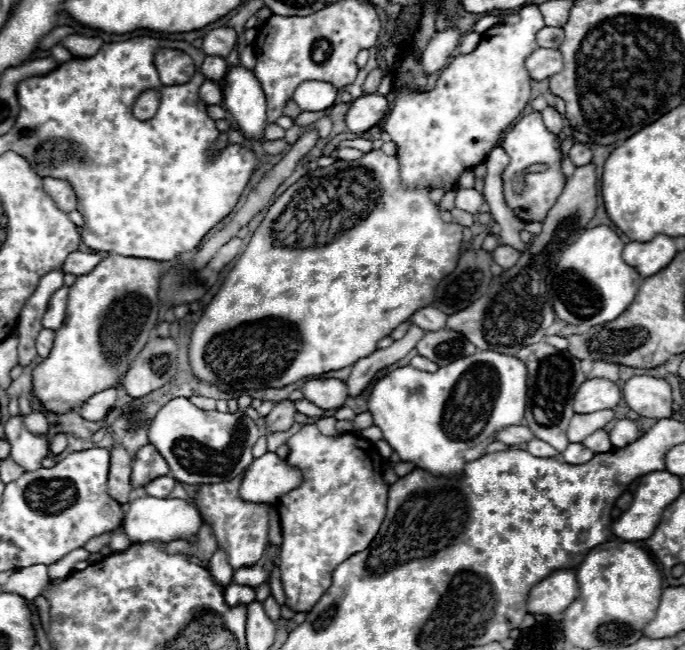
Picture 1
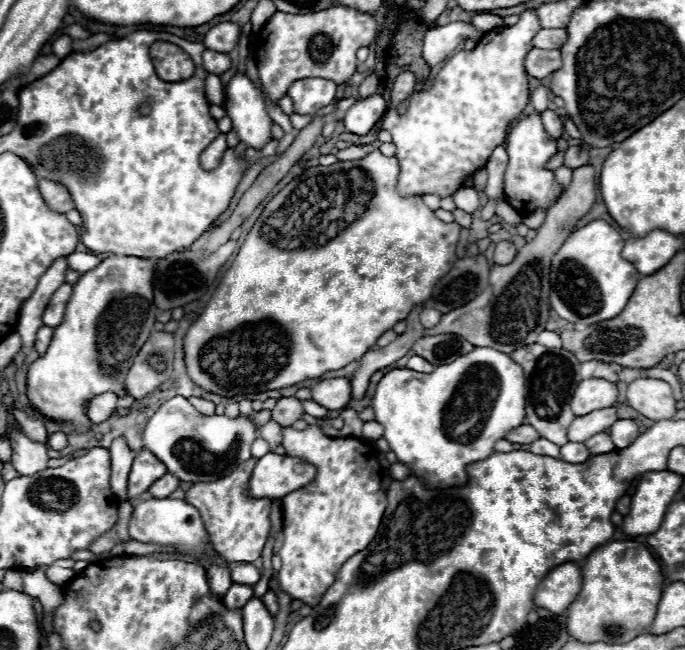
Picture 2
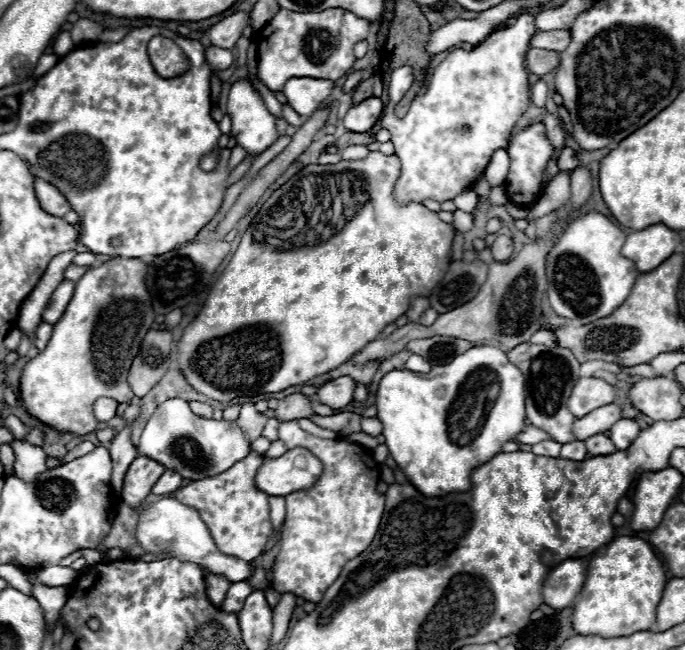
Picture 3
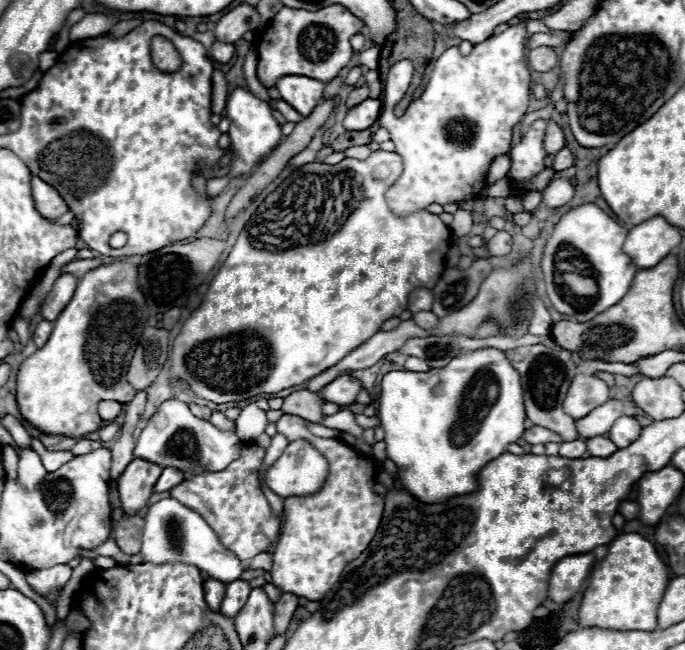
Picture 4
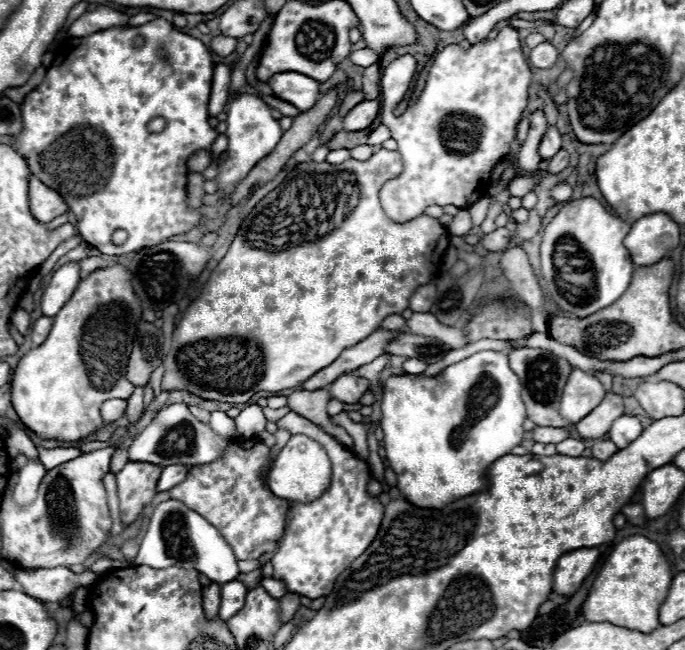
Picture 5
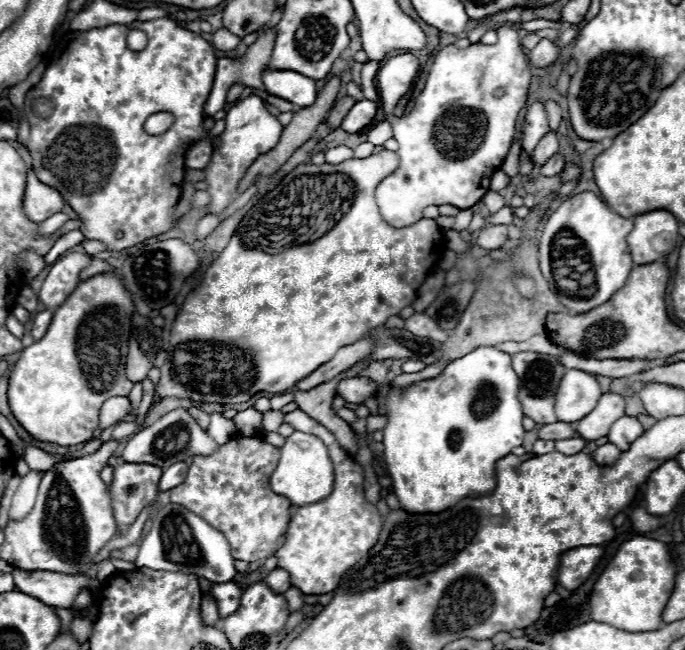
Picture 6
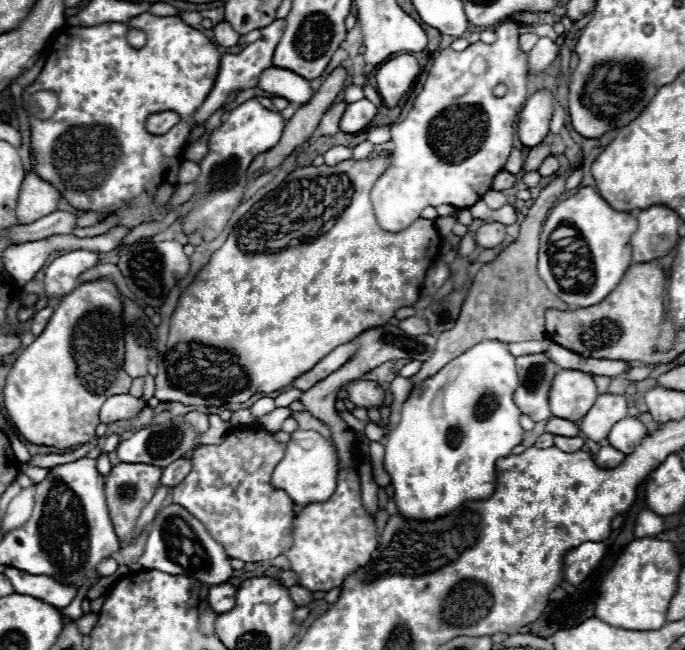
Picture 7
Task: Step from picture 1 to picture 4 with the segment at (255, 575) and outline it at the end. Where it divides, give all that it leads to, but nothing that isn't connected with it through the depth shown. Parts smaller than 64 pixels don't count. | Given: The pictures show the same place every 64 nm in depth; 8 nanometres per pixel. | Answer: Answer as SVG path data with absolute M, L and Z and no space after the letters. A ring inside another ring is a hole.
M164 498L148 508L144 516L140 554L144 556L146 562L154 562L154 564L182 562L182 564L198 566L208 576L226 584L240 580L244 572L242 562L230 550L224 550L224 546L220 546L220 540L216 538L208 522L204 522L200 514L196 514L192 508L180 504L174 498Z

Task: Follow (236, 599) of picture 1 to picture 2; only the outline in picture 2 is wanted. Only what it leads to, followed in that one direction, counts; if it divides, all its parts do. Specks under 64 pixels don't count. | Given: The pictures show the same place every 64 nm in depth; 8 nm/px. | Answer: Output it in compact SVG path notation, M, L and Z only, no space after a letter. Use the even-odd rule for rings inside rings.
M232 584L232 586L228 588L228 592L224 594L222 602L228 606L228 610L234 610L234 608L242 608L252 596L254 596L252 586L246 586L246 584Z

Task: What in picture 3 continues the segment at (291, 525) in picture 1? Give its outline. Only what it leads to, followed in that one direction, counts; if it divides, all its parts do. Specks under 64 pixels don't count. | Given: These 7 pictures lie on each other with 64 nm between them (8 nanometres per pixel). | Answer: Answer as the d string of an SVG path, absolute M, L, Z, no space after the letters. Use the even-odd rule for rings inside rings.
M298 420L292 422L280 422L280 440L286 444L288 450L302 446L310 454L314 454L322 464L324 472L320 474L318 482L308 488L294 494L288 494L286 500L286 520L282 524L282 546L274 562L274 574L272 574L272 588L280 594L290 592L298 598L304 598L308 602L320 602L324 596L324 590L340 576L340 570L344 564L356 554L364 552L372 538L376 536L376 530L382 520L386 498L384 494L376 492L378 484L378 466L372 458L372 450L350 442L350 440L324 440L310 432L304 432L298 426ZM354 458L354 478L348 478L348 468L342 470L342 474L334 474L332 468L342 462Z

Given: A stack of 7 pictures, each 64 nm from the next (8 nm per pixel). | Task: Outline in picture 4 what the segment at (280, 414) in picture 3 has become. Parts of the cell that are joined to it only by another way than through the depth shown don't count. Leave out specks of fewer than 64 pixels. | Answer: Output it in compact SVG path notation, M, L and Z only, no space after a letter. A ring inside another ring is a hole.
M300 390L300 392L292 392L290 396L284 398L282 404L282 412L290 414L290 416L300 416L308 422L316 422L320 424L324 414L322 414L322 396L318 392L308 392L308 390Z

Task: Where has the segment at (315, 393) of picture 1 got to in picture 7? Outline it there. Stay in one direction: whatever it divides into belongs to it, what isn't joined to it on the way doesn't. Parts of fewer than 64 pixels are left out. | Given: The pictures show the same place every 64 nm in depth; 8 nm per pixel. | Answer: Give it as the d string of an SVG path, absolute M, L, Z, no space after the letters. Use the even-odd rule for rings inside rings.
M352 380L344 388L348 392L348 400L354 402L356 406L370 408L370 406L382 406L384 402L384 390L372 380Z

